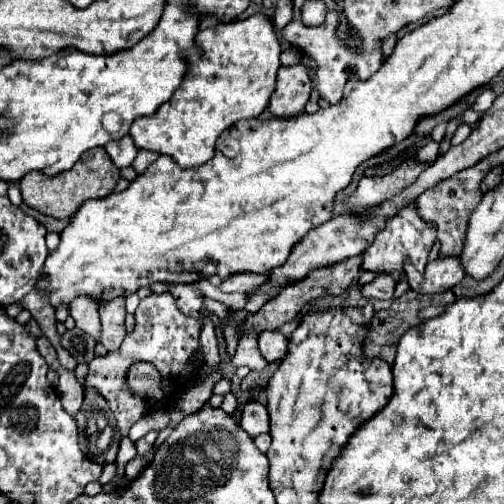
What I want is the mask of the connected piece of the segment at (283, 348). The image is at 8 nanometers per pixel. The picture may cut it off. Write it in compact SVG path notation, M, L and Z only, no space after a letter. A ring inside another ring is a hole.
M268 330L260 332L260 336L258 336L258 350L268 362L280 360L288 352L288 338L282 332L278 332L278 330L274 330L274 332L268 332Z

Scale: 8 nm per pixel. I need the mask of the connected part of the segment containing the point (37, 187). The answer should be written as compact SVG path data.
M104 156L104 162L98 170L90 170L84 160L78 160L78 164L74 164L74 168L70 168L70 172L60 172L58 176L46 176L42 172L28 172L18 182L18 188L22 192L24 204L28 204L30 208L34 208L42 214L54 216L54 218L68 218L86 200L108 196L114 190L118 180L120 180L120 170L114 166L110 156Z

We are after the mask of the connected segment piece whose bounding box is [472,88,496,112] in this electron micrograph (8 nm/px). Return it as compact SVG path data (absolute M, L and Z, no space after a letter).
M486 88L486 90L476 98L476 102L474 102L474 106L472 106L472 108L474 108L474 110L478 110L478 112L486 112L486 110L492 106L492 102L494 102L494 100L496 100L496 94L494 94L492 90L488 90L488 88Z

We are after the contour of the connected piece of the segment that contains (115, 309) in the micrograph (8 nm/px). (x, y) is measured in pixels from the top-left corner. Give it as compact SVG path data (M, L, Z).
M114 298L110 302L104 302L100 308L100 320L102 320L102 346L108 352L114 352L120 348L126 328L124 328L124 298Z

